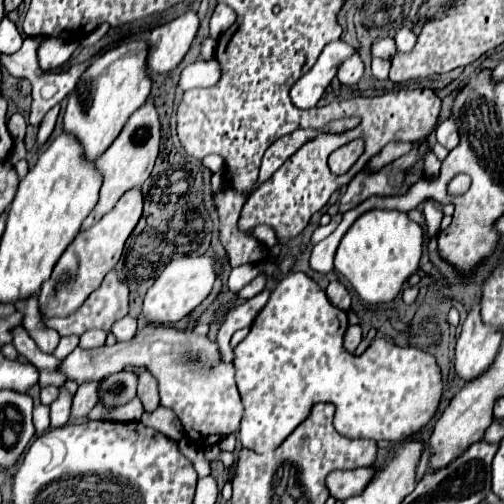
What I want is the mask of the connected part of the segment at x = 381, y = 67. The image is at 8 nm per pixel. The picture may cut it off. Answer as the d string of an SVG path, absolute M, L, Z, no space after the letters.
M375 57L374 67L372 67L372 71L375 73L373 74L374 77L376 77L379 80L388 79L390 66L390 61Z

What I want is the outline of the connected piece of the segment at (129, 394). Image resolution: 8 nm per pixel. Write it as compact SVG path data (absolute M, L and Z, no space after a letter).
M123 369L99 381L99 403L107 409L125 405L137 395L137 373L133 369Z

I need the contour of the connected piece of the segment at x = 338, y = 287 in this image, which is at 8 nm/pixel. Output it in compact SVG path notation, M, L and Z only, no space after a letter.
M333 279L333 281L329 283L329 287L327 287L327 297L329 297L329 301L331 301L333 305L337 305L339 309L345 309L345 311L347 311L347 307L351 305L351 295L349 295L347 287L345 287L339 279Z

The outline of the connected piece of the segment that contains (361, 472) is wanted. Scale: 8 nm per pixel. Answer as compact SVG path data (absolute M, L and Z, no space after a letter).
M359 467L351 471L335 471L327 477L327 487L335 499L349 499L351 495L363 493L367 483L375 477L377 467Z

